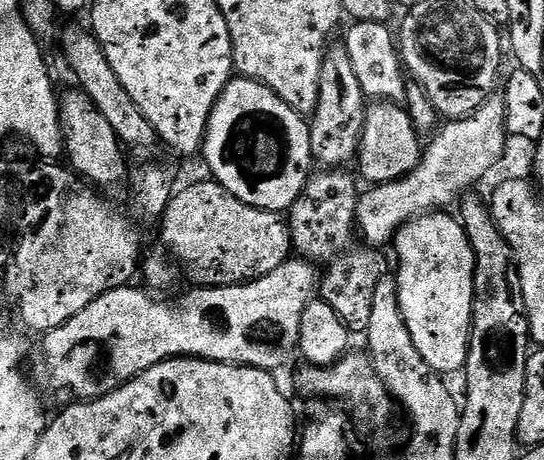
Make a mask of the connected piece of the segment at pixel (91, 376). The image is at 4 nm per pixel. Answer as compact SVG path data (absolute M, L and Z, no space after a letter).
M291 258L274 272L244 285L203 287L197 291L199 294L192 295L183 306L165 306L149 298L154 296L145 289L134 290L133 285L110 290L104 296L92 300L88 308L71 314L64 325L51 330L41 339L42 358L46 366L38 370L37 385L43 391L53 386L59 386L62 390L83 386L86 389L85 397L93 400L118 390L125 382L132 381L164 360L183 356L276 372L293 353L299 351L300 320L303 319L307 305L315 301L320 288L320 276L316 270L317 267L305 259Z

